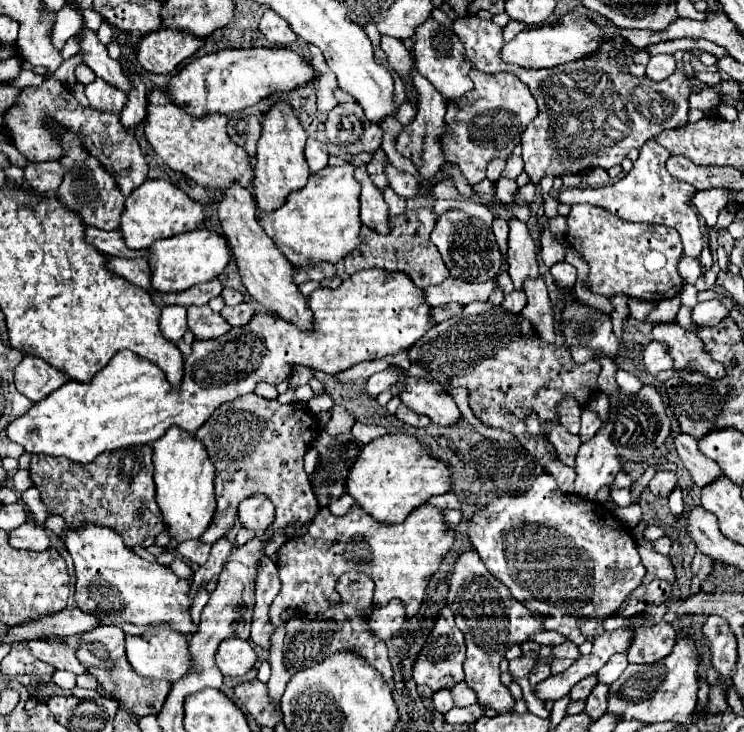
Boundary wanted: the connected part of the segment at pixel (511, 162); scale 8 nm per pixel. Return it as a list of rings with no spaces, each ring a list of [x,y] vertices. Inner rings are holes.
[[[512,154],[512,156],[508,158],[506,168],[502,170],[502,176],[504,176],[504,178],[510,178],[510,180],[516,180],[516,178],[518,178],[518,174],[522,172],[522,166],[524,166],[524,164],[522,164],[522,158]]]

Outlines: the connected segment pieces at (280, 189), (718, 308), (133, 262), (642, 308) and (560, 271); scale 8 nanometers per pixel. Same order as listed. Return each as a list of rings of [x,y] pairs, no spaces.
[[[276,102],[262,114],[262,136],[258,140],[258,152],[254,162],[254,192],[258,198],[260,210],[276,210],[286,200],[286,196],[294,190],[300,190],[308,176],[308,164],[304,160],[304,144],[306,144],[306,132],[294,112],[294,108],[288,102]]]
[[[708,300],[708,302],[698,302],[692,308],[692,322],[698,326],[714,326],[722,318],[728,316],[728,308],[720,304],[720,300]]]
[[[104,256],[108,262],[108,268],[116,274],[120,274],[122,278],[130,280],[132,284],[144,288],[144,290],[152,290],[150,288],[150,266],[146,258],[112,258],[112,256]]]
[[[630,298],[630,316],[636,318],[638,322],[644,322],[648,318],[648,314],[658,306],[658,302],[642,302],[640,298]]]
[[[566,260],[556,262],[556,264],[550,268],[550,272],[552,272],[558,288],[572,288],[574,282],[576,282],[576,268],[574,268],[572,264],[568,264]]]

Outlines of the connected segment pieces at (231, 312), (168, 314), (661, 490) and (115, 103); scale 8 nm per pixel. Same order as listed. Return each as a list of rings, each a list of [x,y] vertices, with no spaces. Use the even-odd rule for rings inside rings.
[[[242,302],[242,304],[234,306],[234,308],[224,306],[224,310],[222,310],[220,314],[222,314],[224,320],[226,320],[228,324],[232,324],[232,326],[246,326],[246,322],[250,322],[252,316],[254,316],[254,308],[252,308],[252,304]]]
[[[166,306],[162,310],[162,316],[160,316],[160,330],[168,340],[178,342],[184,336],[184,332],[188,330],[188,326],[186,326],[186,308]]]
[[[670,470],[656,472],[656,476],[648,484],[648,488],[654,492],[654,496],[662,496],[662,498],[668,498],[670,492],[674,490],[674,486],[676,486],[676,474]]]
[[[96,78],[92,84],[86,86],[86,98],[90,100],[90,106],[94,110],[104,110],[110,114],[120,114],[126,104],[126,94],[106,84],[102,78]]]

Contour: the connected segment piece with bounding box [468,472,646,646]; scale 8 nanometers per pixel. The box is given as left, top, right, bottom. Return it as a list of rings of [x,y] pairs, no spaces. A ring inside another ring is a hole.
[[[542,472],[524,494],[498,496],[474,512],[468,524],[468,536],[480,558],[486,562],[488,570],[510,588],[512,596],[520,600],[530,612],[550,616],[544,622],[544,628],[562,632],[577,646],[583,644],[586,638],[580,634],[580,624],[568,620],[574,616],[608,618],[610,614],[616,614],[624,598],[642,584],[646,574],[630,530],[622,528],[618,520],[610,516],[606,518],[604,504],[564,494],[548,472]]]

